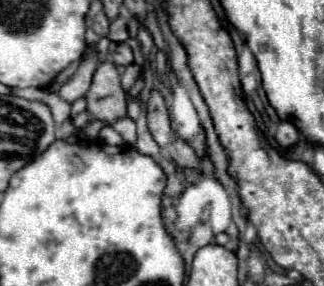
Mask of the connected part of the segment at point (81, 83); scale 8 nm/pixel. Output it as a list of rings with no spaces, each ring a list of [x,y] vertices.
[[[87,47],[83,53],[83,59],[75,71],[75,75],[61,85],[59,89],[59,97],[67,103],[73,103],[75,99],[83,97],[87,93],[87,89],[91,87],[93,81],[93,73],[99,65],[99,57],[97,57],[97,49],[95,47]]]

